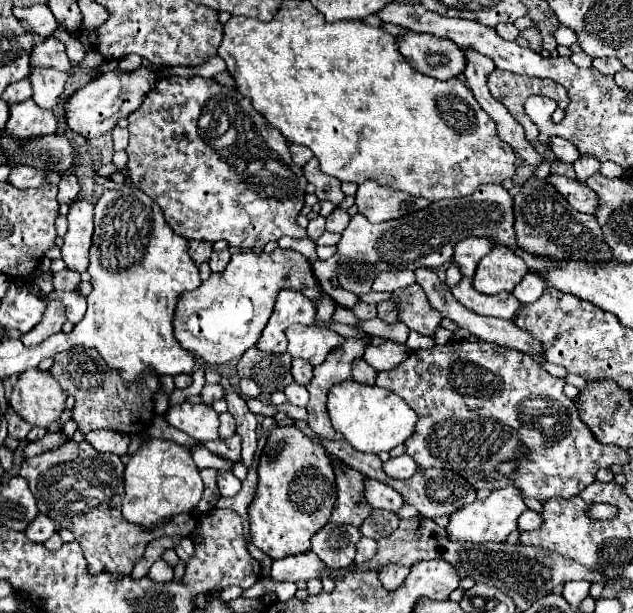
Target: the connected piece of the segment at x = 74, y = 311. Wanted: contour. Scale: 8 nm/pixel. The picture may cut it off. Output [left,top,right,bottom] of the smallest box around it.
[48,292,86,324]

